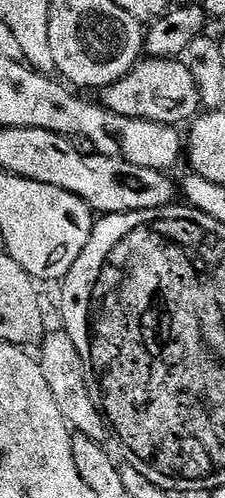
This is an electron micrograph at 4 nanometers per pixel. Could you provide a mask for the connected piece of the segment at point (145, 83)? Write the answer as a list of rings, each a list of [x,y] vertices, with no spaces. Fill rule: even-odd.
[[[144,57],[116,83],[103,88],[103,106],[122,117],[169,125],[187,124],[197,118],[202,104],[190,69],[179,58]]]

